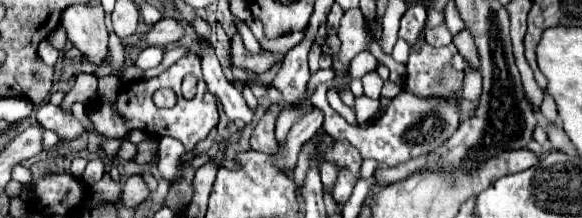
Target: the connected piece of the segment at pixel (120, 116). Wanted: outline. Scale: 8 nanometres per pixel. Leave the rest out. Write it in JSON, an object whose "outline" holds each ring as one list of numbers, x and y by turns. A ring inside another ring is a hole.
{"outline":[[187,52,183,58,179,58,175,64,171,64,163,74,145,80,145,82,131,82,122,84,119,89,120,94,117,96,115,105,110,102,101,102,101,106,91,106,89,108,89,118,95,126,97,132,101,132,103,136,109,138,121,138,127,132,139,128,147,134,155,134,155,138,163,138,163,136,173,136,177,140,181,140,189,150,195,148,195,144,199,140,203,140,209,130,219,122,219,114,217,114,217,98,205,88,203,76,201,76,201,60,195,52],[185,74,195,74,199,78,197,82,197,96,193,100,185,100,181,94,181,80],[159,88,173,88,177,92,177,104,173,108,157,108,153,104,153,92]]}

